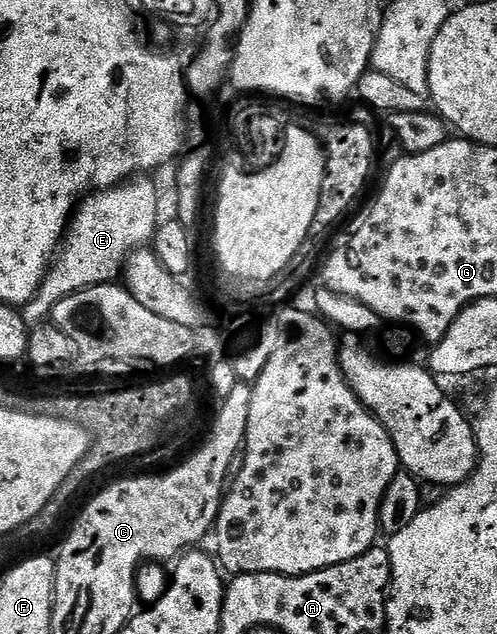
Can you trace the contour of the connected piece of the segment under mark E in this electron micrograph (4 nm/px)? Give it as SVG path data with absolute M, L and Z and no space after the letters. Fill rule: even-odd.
M139 175L112 189L91 192L77 206L66 230L64 244L56 260L46 270L46 278L38 294L20 312L27 326L38 327L50 312L68 295L93 285L109 285L123 272L127 257L136 249L149 246L158 229L156 187L149 176Z

